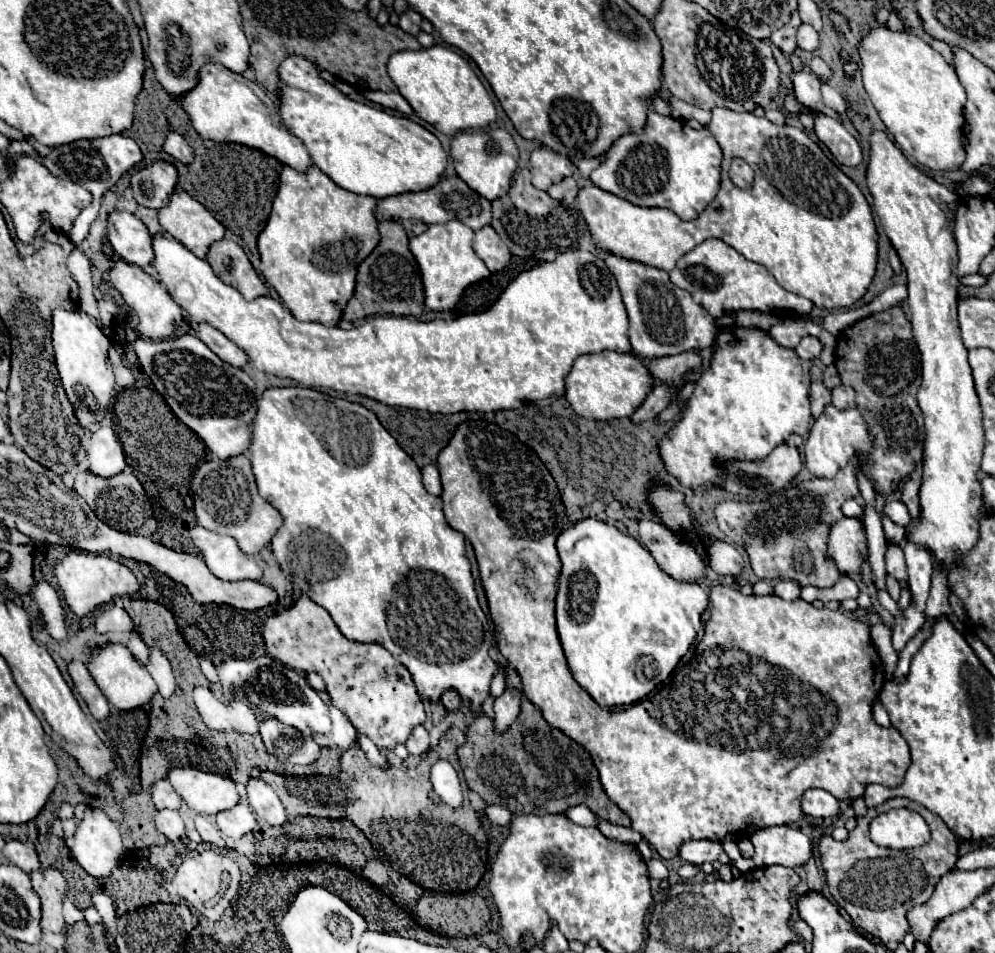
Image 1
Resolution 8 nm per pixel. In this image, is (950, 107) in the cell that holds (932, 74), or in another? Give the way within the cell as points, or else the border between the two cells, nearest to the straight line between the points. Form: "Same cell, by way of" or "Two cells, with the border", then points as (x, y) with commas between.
Same cell, by way of (951, 105)

